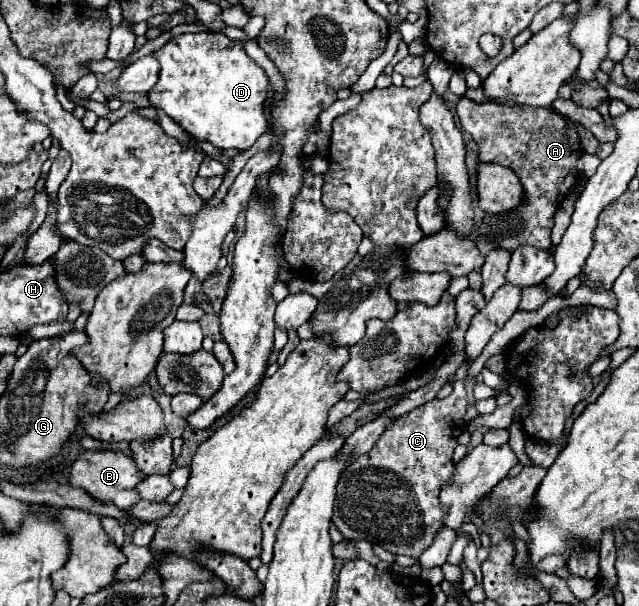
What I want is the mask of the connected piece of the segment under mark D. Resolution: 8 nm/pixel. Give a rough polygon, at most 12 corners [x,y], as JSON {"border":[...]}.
{"border":[[184,33],[148,93],[186,133],[250,149],[268,77],[240,41]]}

